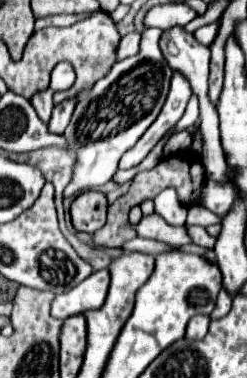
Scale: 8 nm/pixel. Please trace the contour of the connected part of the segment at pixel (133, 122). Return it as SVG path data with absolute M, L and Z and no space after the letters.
M156 27L146 29L142 33L140 53L134 57L128 57L124 61L118 61L106 77L102 77L94 83L94 89L90 89L90 93L86 97L78 99L74 115L72 115L72 119L64 131L64 137L68 141L68 149L76 155L76 163L72 167L72 181L66 186L64 197L78 195L82 191L88 191L88 189L94 189L94 187L108 183L118 169L120 157L144 135L144 131L158 117L158 113L166 101L166 95L170 89L170 79L172 79L172 69L168 69L166 59L158 47L160 35L162 35L162 29L156 29Z

